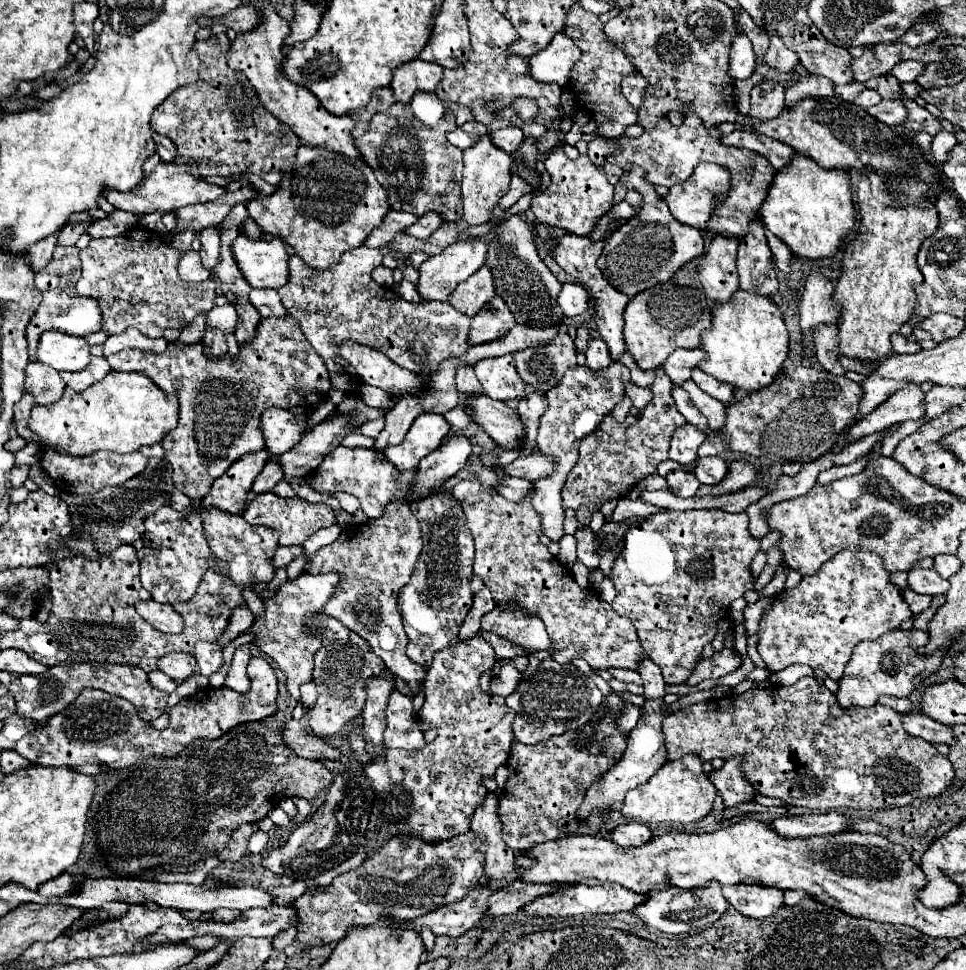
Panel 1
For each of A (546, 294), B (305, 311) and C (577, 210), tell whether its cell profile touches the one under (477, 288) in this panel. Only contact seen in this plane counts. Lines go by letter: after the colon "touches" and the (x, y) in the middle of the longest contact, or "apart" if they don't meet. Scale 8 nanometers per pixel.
A: touches (491, 277)
B: touches (457, 310)
C: apart

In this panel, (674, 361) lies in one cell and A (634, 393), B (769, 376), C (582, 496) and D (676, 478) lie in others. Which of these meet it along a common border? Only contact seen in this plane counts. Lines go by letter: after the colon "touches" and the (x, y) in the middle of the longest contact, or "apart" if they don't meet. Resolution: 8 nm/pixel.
A: apart
B: touches (707, 356)
C: touches (668, 375)
D: apart

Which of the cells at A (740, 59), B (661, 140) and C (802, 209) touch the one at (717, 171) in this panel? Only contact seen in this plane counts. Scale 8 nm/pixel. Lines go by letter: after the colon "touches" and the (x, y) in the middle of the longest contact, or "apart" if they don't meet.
A: apart
B: touches (724, 193)
C: apart

